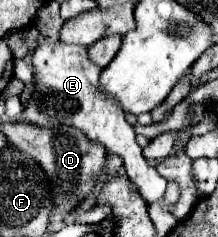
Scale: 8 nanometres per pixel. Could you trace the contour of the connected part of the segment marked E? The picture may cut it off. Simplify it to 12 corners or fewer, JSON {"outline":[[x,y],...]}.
{"outline":[[40,42],[20,122],[68,120],[124,160],[148,204],[168,182],[146,164],[102,68],[80,44]]}

